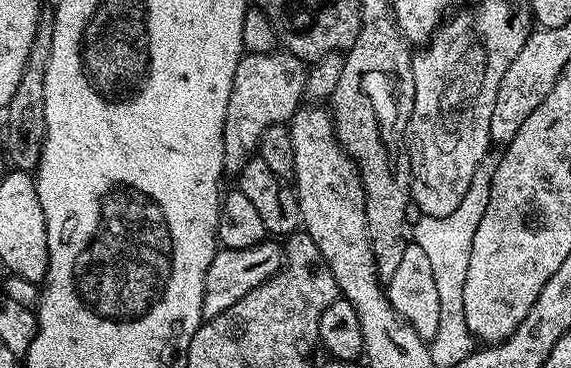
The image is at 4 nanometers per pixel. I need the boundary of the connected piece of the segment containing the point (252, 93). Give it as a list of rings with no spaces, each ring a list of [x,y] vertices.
[[[288,51],[272,53],[245,53],[235,67],[235,79],[231,95],[227,99],[227,119],[225,120],[225,173],[235,175],[258,152],[261,136],[267,127],[283,125],[293,120],[293,114],[302,104],[305,94],[306,62]]]

